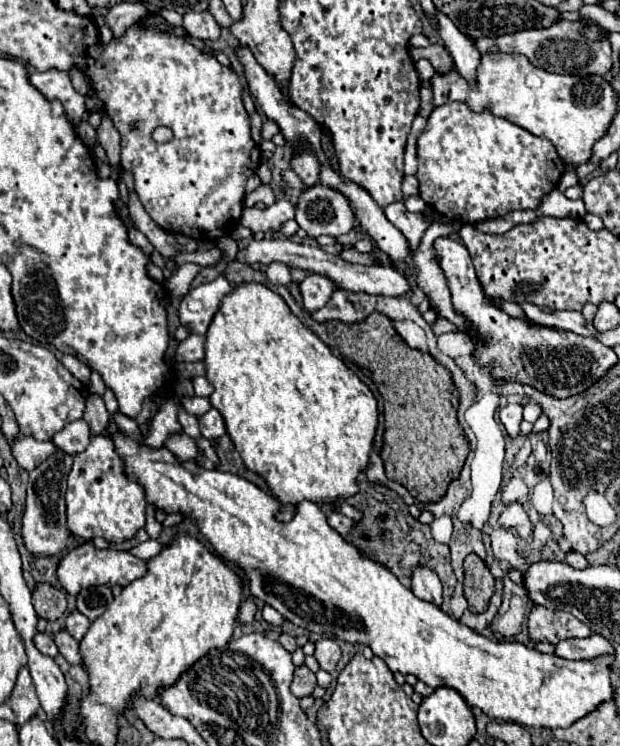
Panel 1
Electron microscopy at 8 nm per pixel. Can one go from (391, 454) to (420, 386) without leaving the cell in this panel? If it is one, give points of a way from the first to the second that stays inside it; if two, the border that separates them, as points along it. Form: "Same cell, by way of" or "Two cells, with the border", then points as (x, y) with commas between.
Same cell, by way of (394, 452), (412, 386)

